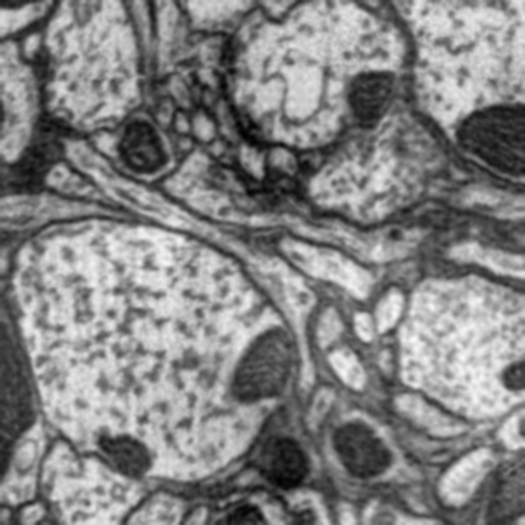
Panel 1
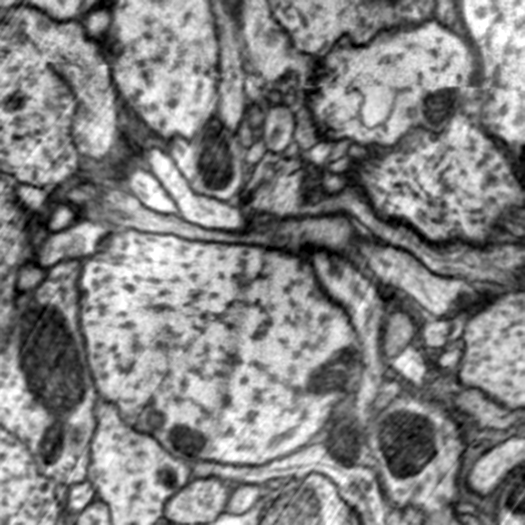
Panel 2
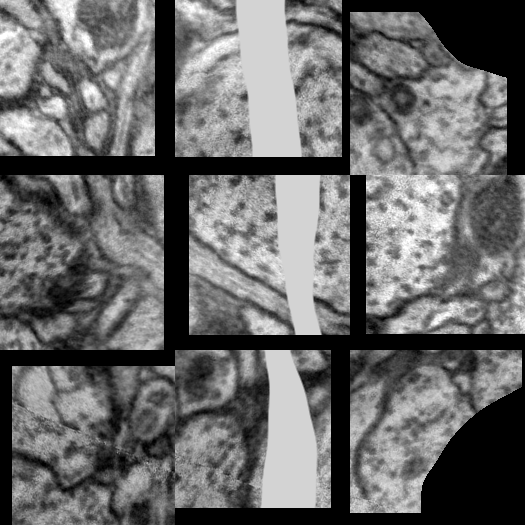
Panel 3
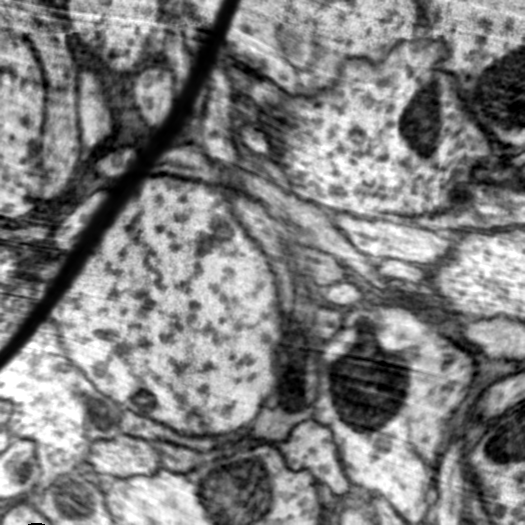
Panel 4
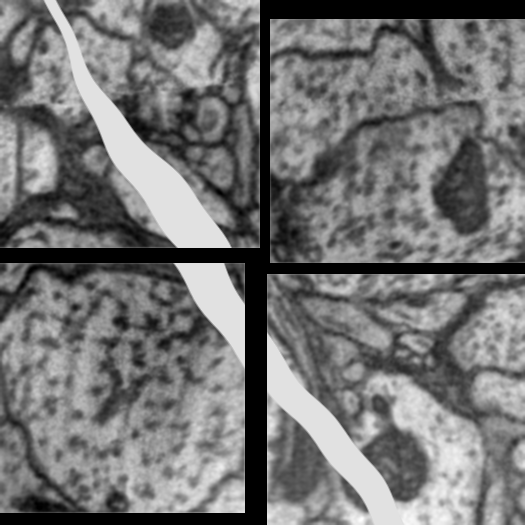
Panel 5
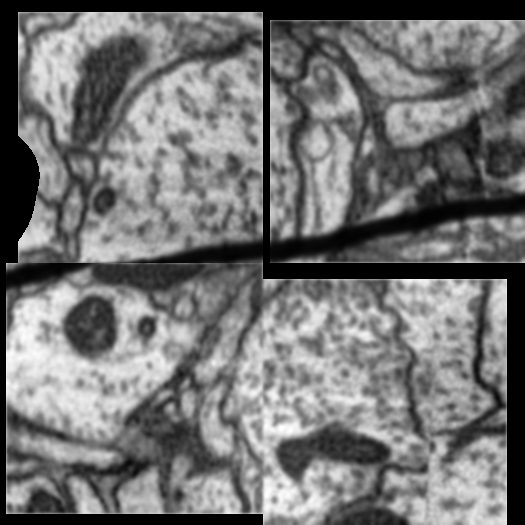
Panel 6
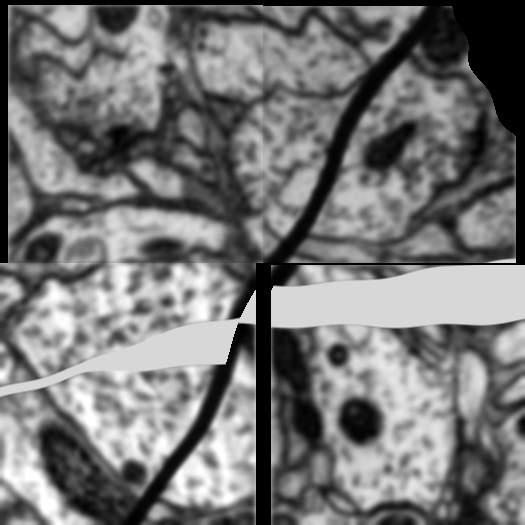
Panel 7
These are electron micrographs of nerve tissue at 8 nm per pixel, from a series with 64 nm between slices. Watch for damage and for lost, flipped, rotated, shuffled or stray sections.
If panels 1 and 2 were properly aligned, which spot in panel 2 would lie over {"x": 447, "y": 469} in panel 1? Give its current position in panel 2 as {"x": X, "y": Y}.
{"x": 470, "y": 461}

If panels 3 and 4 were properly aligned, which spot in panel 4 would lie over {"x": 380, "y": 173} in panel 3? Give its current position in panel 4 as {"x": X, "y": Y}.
{"x": 93, "y": 348}

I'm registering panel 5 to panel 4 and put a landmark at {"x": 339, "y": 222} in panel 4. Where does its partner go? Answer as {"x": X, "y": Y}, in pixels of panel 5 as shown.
{"x": 353, "y": 301}

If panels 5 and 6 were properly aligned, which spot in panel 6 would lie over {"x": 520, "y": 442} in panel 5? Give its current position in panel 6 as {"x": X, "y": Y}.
{"x": 92, "y": 478}

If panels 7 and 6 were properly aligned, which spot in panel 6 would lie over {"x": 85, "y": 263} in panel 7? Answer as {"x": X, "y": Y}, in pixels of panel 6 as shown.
{"x": 298, "y": 150}

